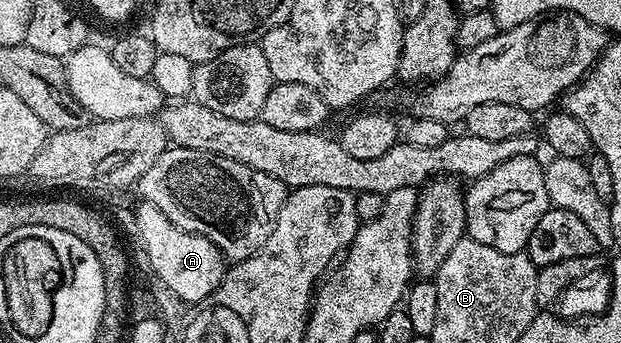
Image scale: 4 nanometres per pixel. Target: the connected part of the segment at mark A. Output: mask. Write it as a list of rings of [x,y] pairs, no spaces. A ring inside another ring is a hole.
[[[139,200],[133,210],[134,225],[138,228],[140,246],[148,253],[151,274],[183,303],[202,301],[221,283],[228,268],[222,252],[204,235],[196,235],[176,227],[160,207]]]

